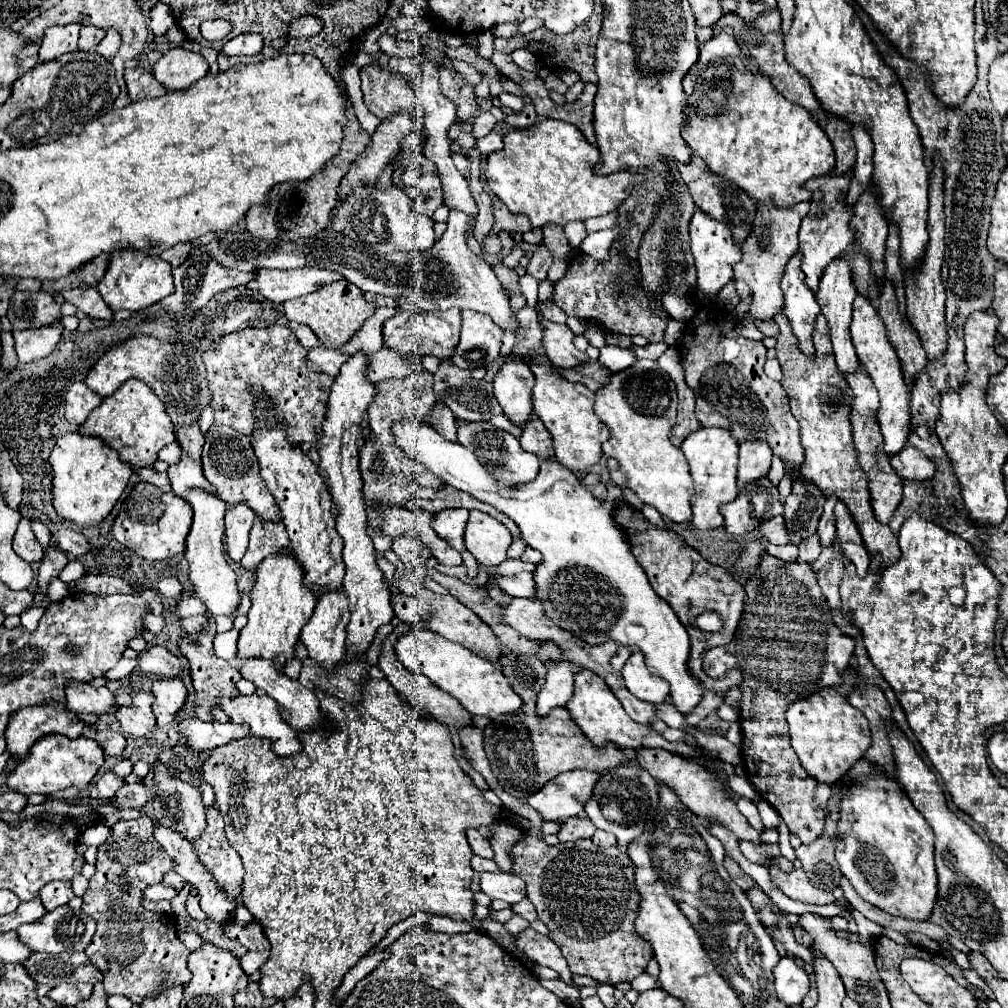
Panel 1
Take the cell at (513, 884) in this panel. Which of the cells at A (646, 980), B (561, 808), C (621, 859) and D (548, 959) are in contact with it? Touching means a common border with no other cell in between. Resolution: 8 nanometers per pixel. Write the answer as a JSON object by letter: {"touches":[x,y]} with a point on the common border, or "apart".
{"A":"apart","B":"apart","C":{"touches":[523,881]},"D":"apart"}

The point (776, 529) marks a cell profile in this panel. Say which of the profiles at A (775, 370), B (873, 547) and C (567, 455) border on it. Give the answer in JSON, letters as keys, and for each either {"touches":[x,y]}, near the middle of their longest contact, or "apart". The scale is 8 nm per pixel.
{"A":"apart","B":"apart","C":"apart"}

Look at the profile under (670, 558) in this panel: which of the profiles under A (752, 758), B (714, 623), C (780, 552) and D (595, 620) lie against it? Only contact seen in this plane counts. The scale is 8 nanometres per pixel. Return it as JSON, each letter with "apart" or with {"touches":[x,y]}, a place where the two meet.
{"A":{"touches":[725,674]},"B":{"touches":[709,611]},"C":"apart","D":{"touches":[660,597]}}

